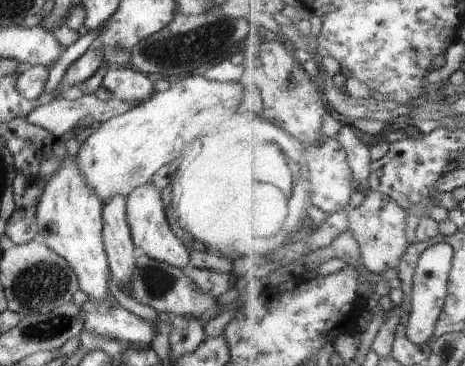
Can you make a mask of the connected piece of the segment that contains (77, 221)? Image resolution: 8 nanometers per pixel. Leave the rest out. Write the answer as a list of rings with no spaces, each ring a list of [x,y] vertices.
[[[66,155],[37,199],[37,236],[48,249],[69,263],[77,277],[78,289],[93,303],[103,301],[109,294],[110,272],[101,236],[101,211],[102,205],[97,195],[85,185],[73,157]]]

